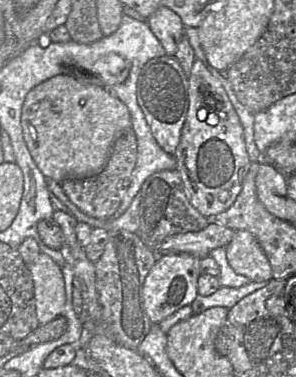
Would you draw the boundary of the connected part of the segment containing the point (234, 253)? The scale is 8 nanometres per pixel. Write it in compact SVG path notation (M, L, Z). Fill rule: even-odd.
M236 230L225 247L227 260L233 270L251 282L272 279L272 267L256 237L246 230Z

